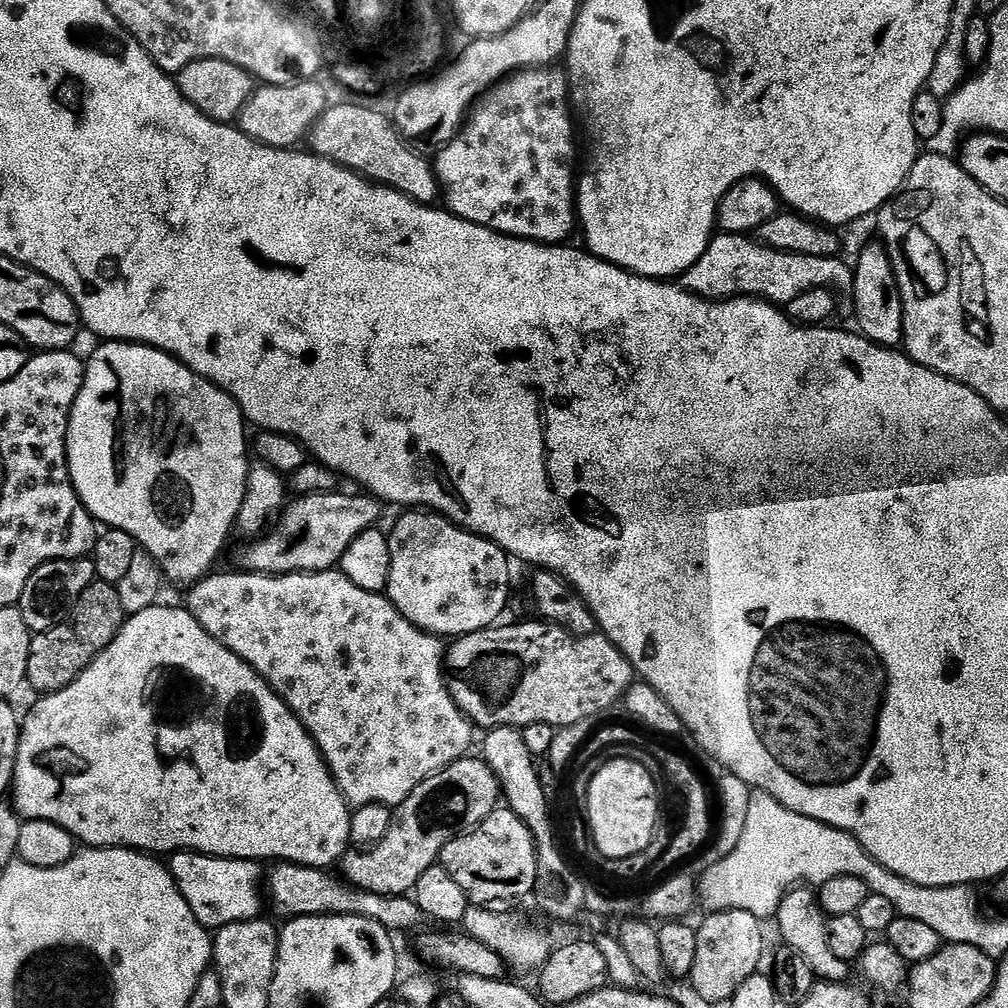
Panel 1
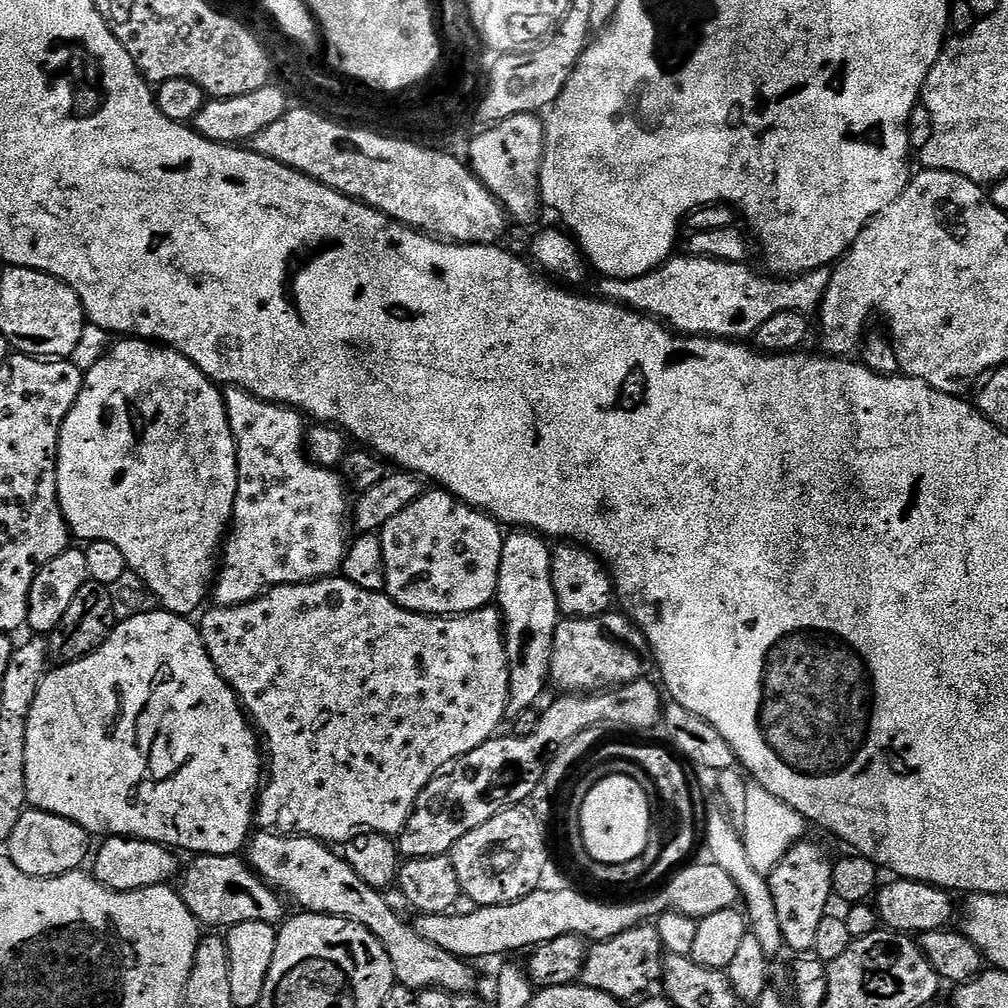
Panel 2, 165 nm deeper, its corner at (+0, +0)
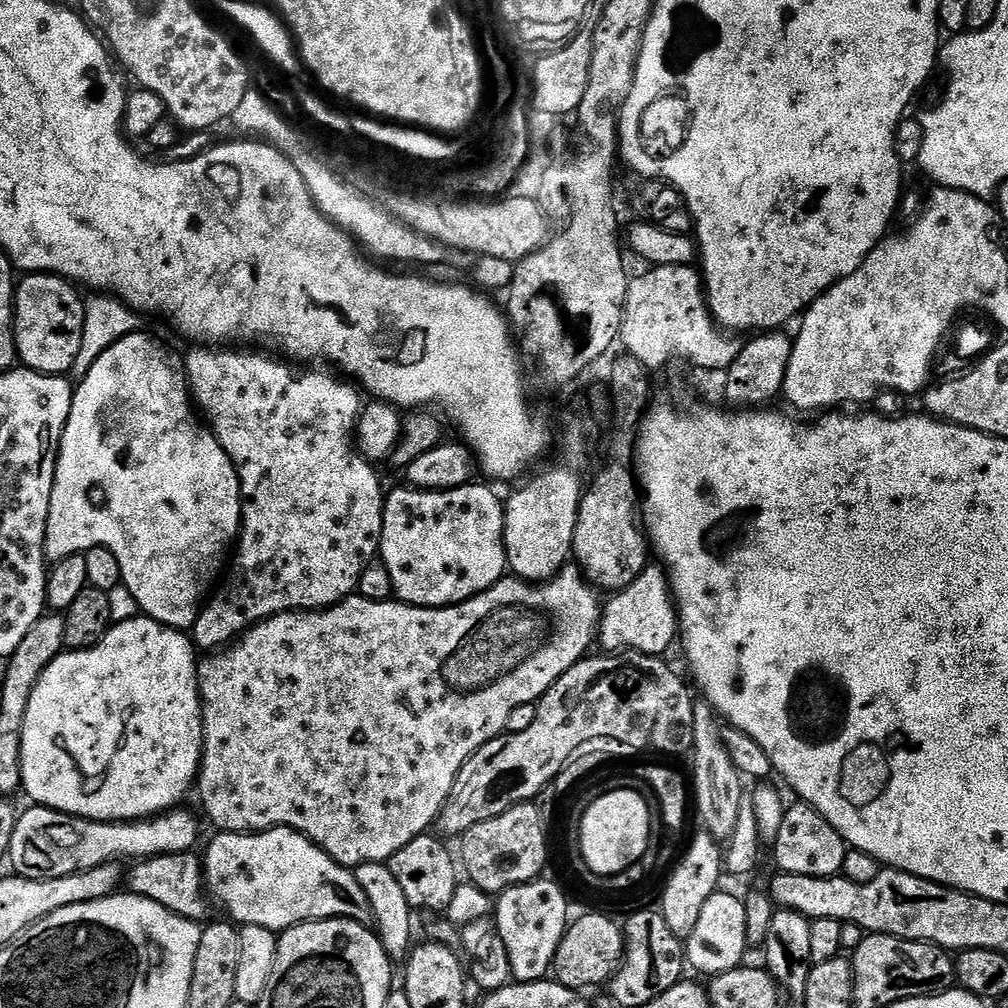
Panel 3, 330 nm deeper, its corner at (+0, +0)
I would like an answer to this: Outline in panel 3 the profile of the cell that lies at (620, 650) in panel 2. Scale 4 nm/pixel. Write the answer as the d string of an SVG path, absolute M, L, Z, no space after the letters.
M649 566L644 573L630 586L615 593L612 600L603 605L600 613L600 626L598 629L598 644L608 654L615 654L625 650L641 652L647 656L665 655L664 651L678 640L678 617L676 605L668 586L668 578L660 566Z

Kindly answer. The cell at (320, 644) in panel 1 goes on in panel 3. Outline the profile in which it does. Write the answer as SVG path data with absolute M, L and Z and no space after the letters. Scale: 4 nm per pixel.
M565 566L554 579L545 580L542 584L530 584L527 580L505 578L499 580L492 588L486 589L485 592L479 592L476 596L464 600L461 604L452 604L448 608L415 608L413 604L397 602L395 599L367 600L364 596L353 594L336 604L331 604L329 608L307 612L283 612L277 616L272 616L269 620L261 620L259 624L253 624L243 636L233 640L231 644L223 648L205 655L208 657L205 660L203 657L196 665L196 676L200 680L200 705L202 706L202 718L204 719L204 753L200 759L198 792L200 788L200 800L204 803L205 814L212 819L213 829L221 832L255 834L265 832L271 828L292 828L295 832L300 832L303 836L307 836L309 840L313 840L327 856L334 858L334 862L338 862L344 868L355 870L359 864L365 864L366 862L385 863L394 854L398 854L398 850L402 850L402 846L406 846L406 842L414 842L414 838L425 835L431 829L428 827L431 824L433 827L439 821L442 806L446 802L446 798L450 798L450 790L454 790L454 782L458 778L462 766L466 766L469 758L482 745L496 739L505 731L510 712L517 710L518 706L523 704L536 704L540 697L546 694L546 690L550 690L550 686L554 686L554 682L558 682L558 678L562 678L562 674L566 674L566 670L570 670L570 666L574 666L578 661L589 655L590 649L588 647L594 644L597 639L600 626L602 600L599 600L599 598L601 599L597 589L593 588L581 576L579 568Z

